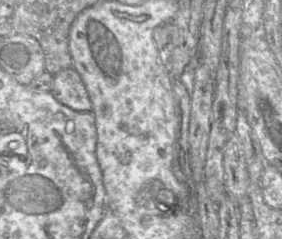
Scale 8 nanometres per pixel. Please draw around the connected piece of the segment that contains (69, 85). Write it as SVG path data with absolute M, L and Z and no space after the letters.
M71 66L54 75L53 97L61 104L82 112L90 112L92 104L79 73Z

